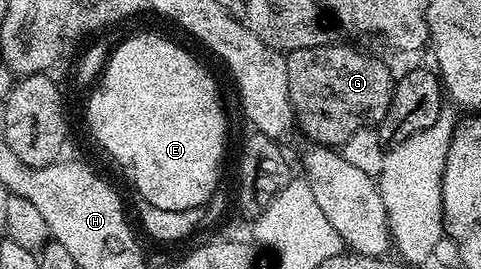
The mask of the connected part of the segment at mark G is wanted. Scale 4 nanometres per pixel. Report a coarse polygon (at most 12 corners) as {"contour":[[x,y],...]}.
{"contour":[[330,41],[285,55],[295,127],[340,148],[380,124],[395,75]]}

